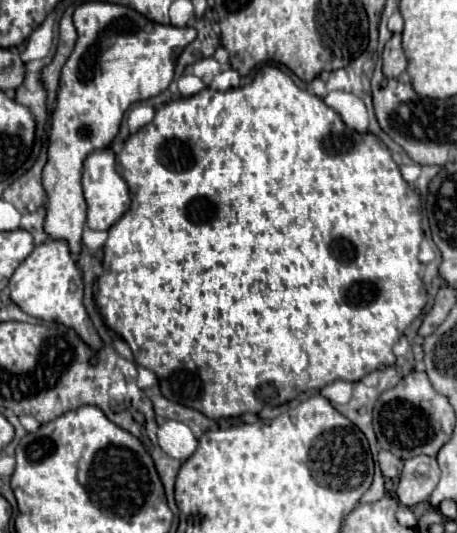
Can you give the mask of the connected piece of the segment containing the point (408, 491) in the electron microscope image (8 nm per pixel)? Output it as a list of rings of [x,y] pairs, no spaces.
[[[415,456],[405,460],[397,484],[397,500],[403,506],[417,506],[429,498],[439,482],[439,466],[431,456]]]

